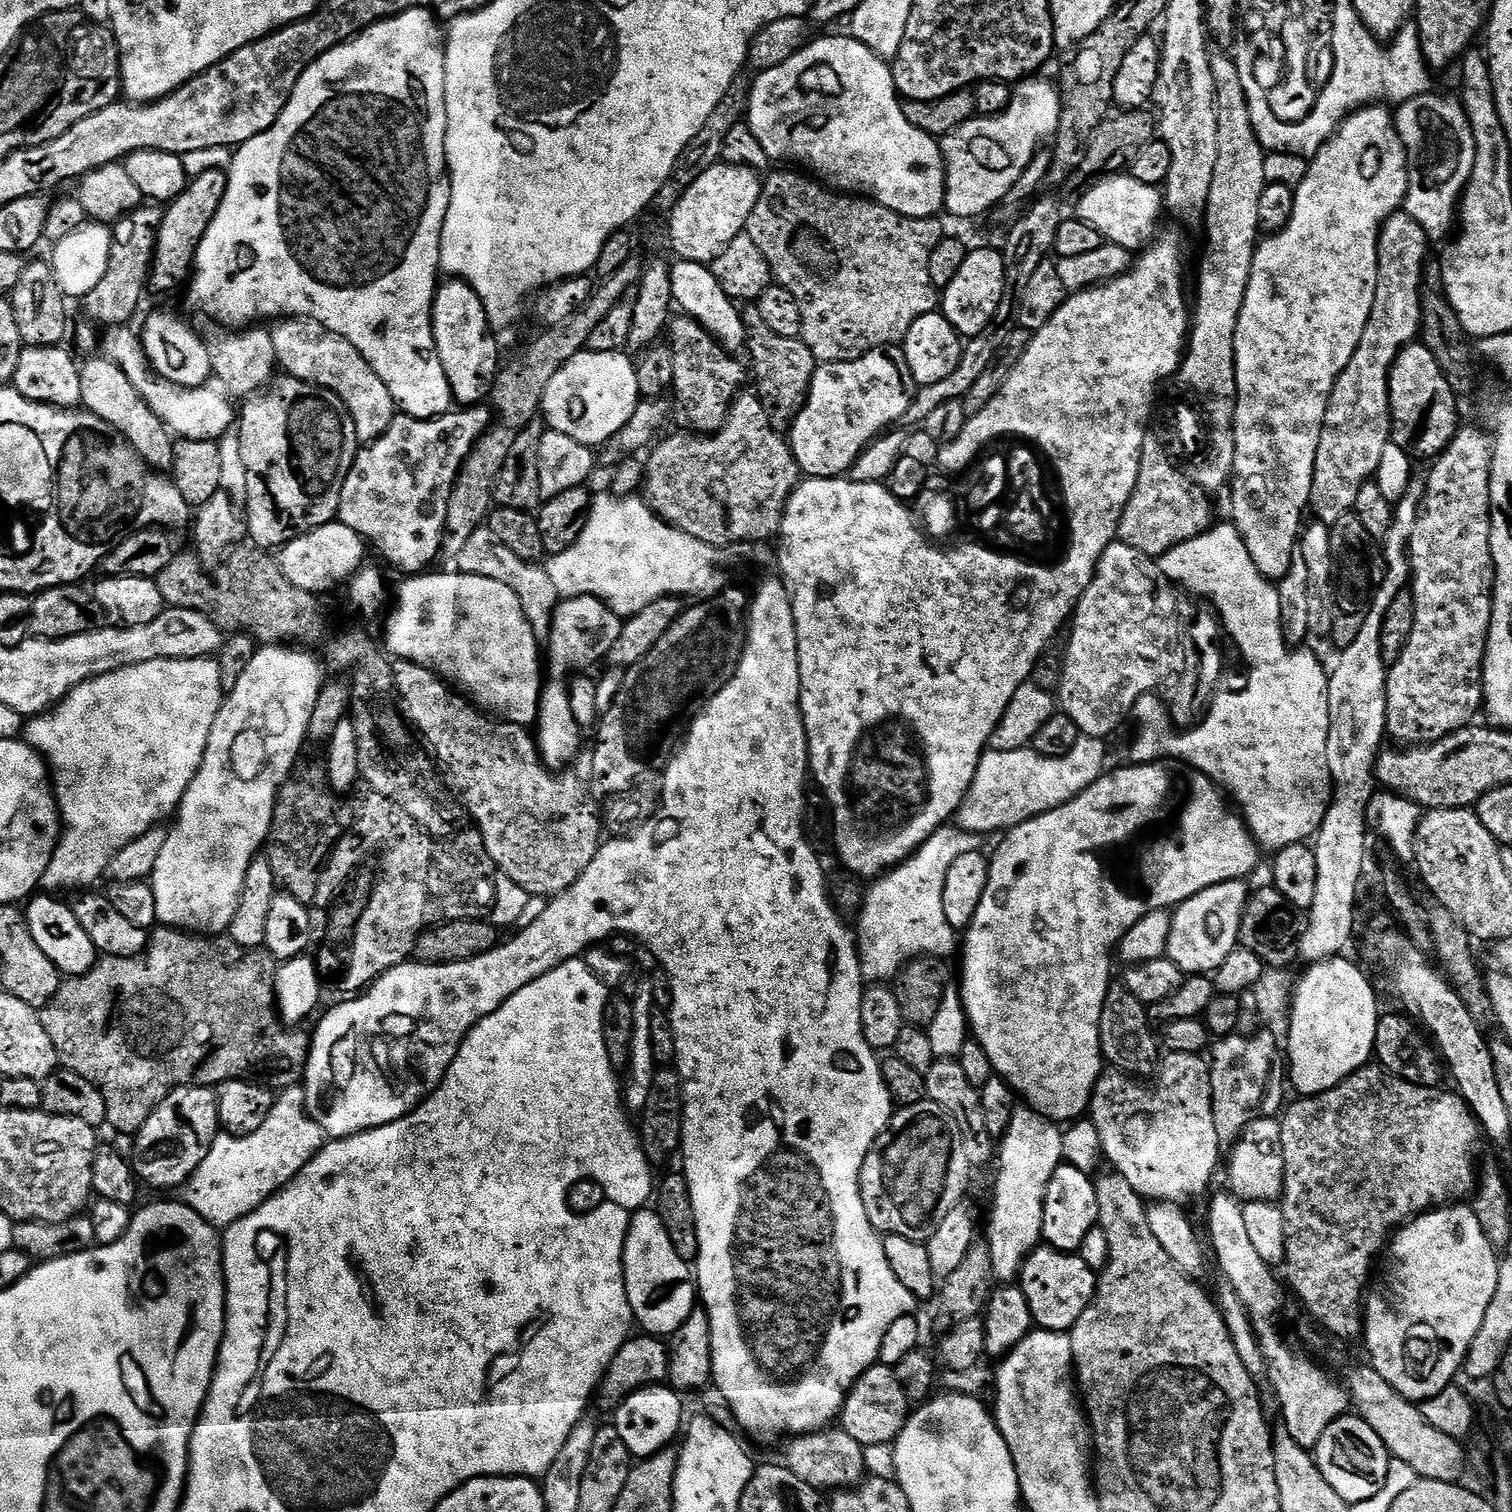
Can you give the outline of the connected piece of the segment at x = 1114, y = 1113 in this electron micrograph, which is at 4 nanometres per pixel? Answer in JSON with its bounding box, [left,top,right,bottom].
[1090,1052,1222,1206]

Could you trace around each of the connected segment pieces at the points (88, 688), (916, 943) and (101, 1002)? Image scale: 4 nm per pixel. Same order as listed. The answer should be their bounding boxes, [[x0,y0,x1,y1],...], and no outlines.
[[23,659,226,890],[854,736,1108,982],[39,926,312,1132]]

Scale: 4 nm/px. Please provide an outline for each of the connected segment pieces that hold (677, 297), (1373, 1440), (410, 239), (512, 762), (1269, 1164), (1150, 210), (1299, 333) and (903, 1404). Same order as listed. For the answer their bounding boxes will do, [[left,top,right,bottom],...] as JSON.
[[671,259,750,354],[1314,1414,1390,1505],[190,8,454,420],[392,659,602,898],[1227,1118,1286,1202],[1075,174,1162,253],[1230,106,1408,582],[838,1362,910,1448]]

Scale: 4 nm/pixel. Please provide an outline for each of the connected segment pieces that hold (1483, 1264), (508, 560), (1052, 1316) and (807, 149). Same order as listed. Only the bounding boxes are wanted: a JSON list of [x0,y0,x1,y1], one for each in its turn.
[[1362,1202,1501,1402],[454,526,561,641],[1018,1246,1097,1334],[746,34,945,217]]

